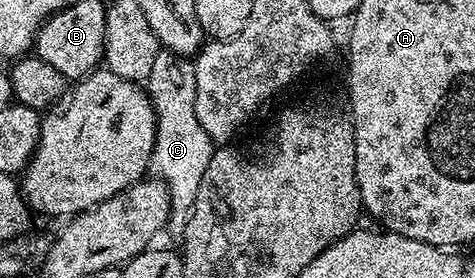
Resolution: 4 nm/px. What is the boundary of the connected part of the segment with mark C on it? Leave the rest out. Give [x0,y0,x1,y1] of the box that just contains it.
[147,50,215,228]

